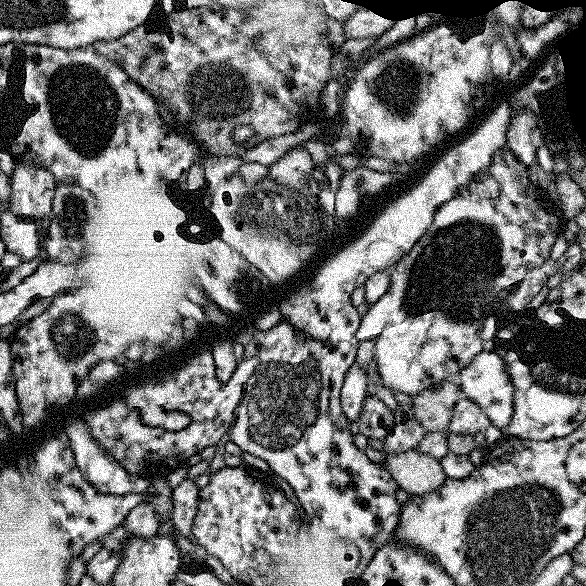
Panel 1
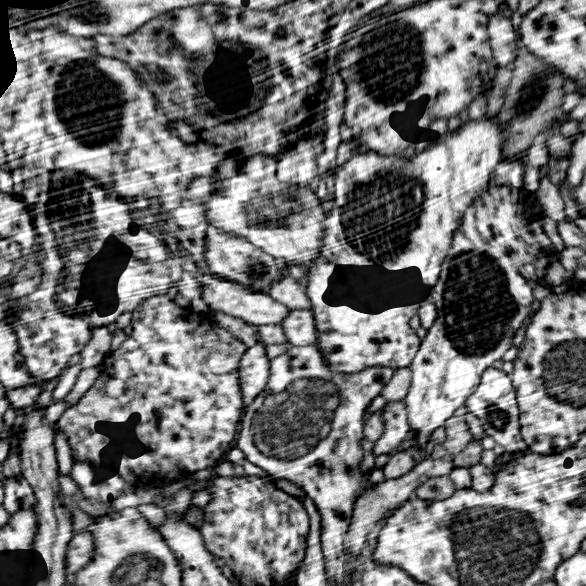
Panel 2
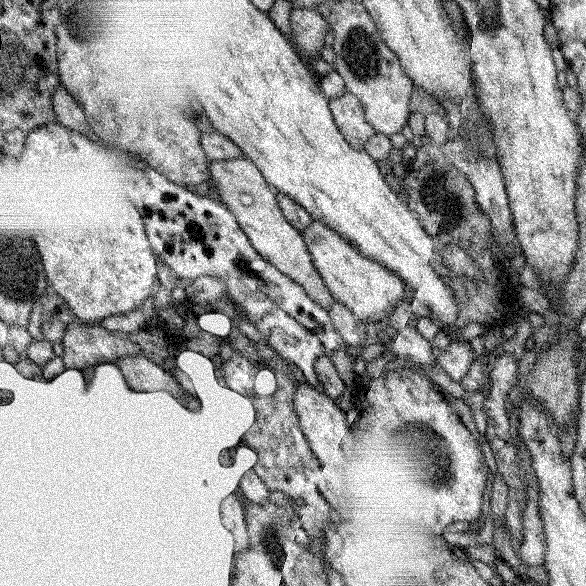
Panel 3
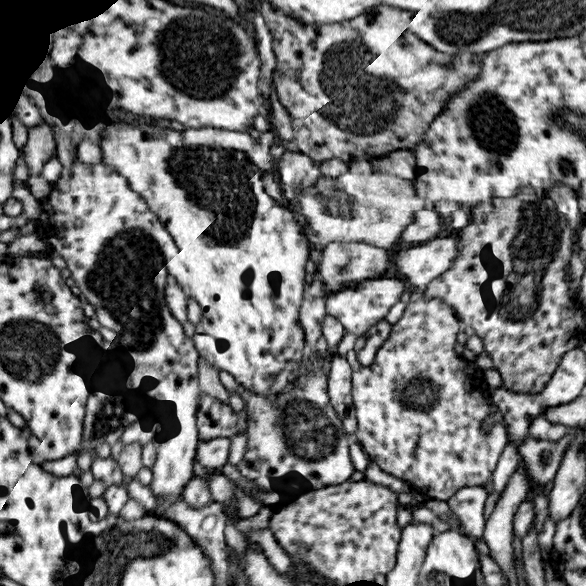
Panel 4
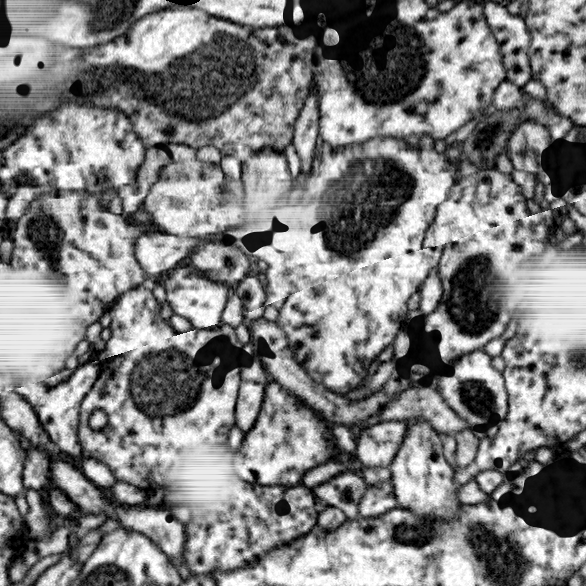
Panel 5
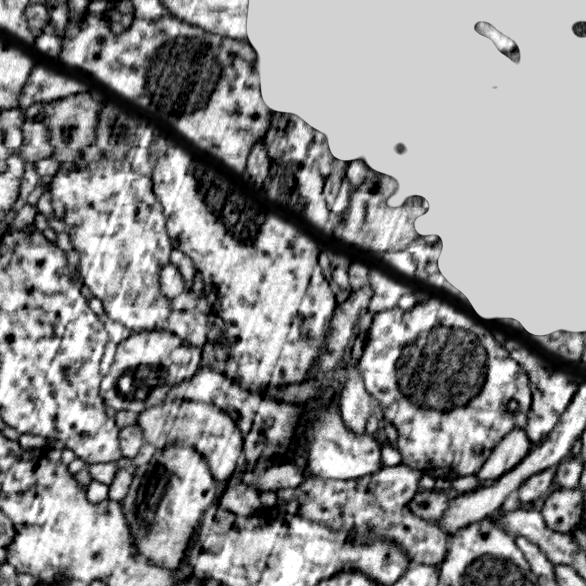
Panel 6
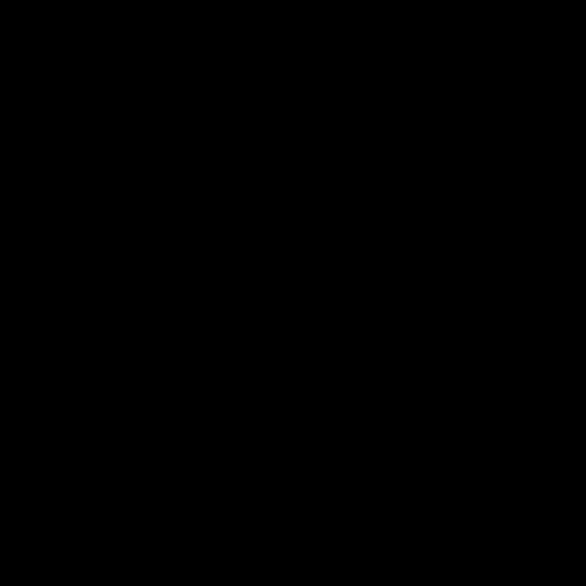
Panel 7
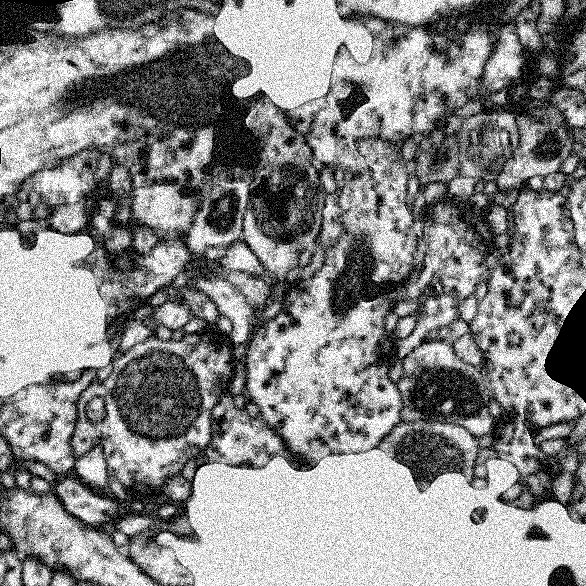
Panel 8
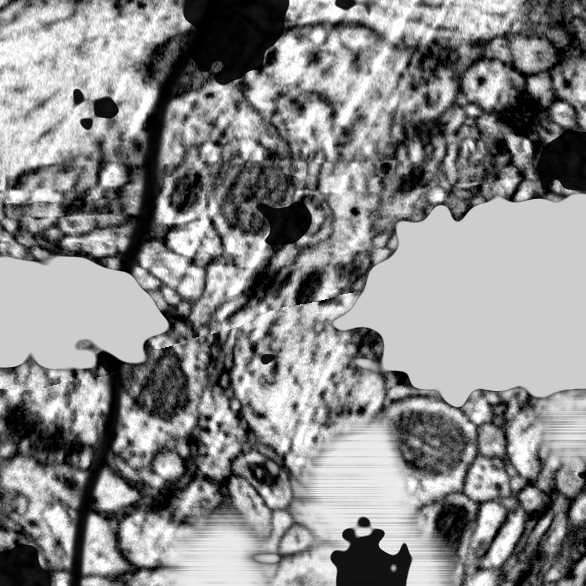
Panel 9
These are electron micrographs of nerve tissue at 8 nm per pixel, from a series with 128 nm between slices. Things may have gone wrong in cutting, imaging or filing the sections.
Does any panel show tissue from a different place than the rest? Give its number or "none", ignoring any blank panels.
3

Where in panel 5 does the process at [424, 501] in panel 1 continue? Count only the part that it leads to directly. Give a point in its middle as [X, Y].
[510, 556]

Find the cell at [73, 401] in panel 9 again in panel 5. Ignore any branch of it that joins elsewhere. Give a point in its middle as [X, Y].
[57, 408]

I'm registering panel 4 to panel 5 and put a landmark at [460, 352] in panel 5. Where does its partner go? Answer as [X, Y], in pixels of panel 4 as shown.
[140, 359]

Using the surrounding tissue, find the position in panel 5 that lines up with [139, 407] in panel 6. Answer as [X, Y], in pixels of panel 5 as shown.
[465, 417]

